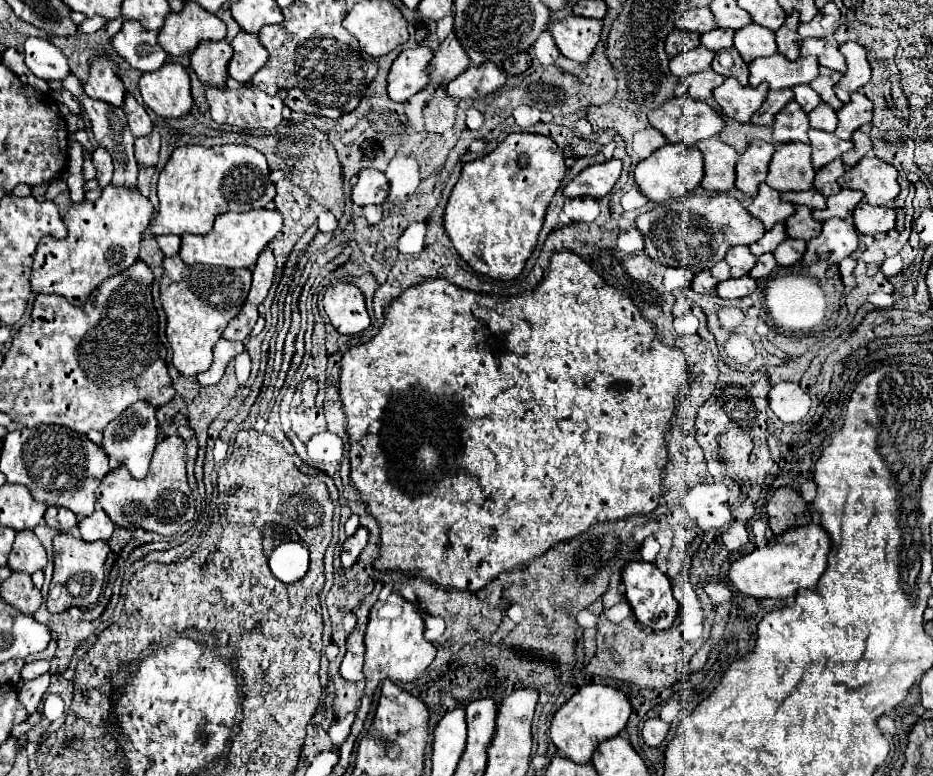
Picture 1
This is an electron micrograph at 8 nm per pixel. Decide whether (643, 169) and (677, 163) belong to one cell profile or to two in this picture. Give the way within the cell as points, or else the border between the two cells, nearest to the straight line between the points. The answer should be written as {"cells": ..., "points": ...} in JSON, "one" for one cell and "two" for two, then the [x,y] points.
{"cells":"one","points":[[660,168]]}

